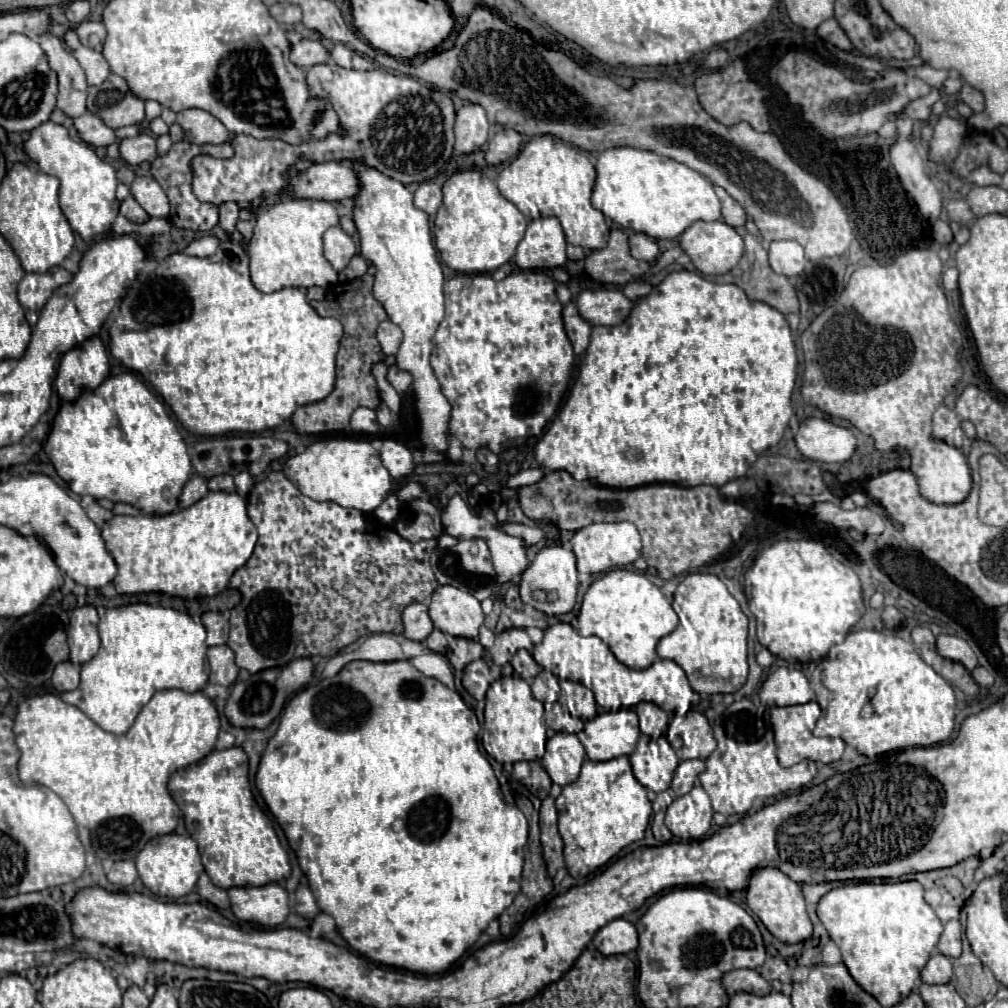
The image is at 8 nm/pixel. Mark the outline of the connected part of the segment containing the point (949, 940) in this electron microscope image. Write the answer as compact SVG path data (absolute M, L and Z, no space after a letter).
M950 920L946 926L944 926L944 932L942 932L942 938L938 942L938 952L948 956L948 958L958 958L962 954L962 926L958 920Z

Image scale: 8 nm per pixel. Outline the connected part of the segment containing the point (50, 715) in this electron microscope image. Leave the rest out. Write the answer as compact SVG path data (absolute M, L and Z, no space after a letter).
M164 690L164 692L158 692L152 696L152 700L140 710L140 714L136 716L130 732L126 734L112 734L112 732L106 732L102 730L98 724L94 724L80 708L72 706L72 704L66 704L64 700L60 700L58 694L38 694L38 696L30 696L26 698L20 706L18 706L18 714L16 714L16 720L14 720L14 734L16 734L16 744L22 752L20 756L20 764L18 764L18 776L24 784L40 784L40 786L46 786L50 788L52 792L56 792L64 804L70 808L74 820L76 820L76 826L78 826L78 836L84 844L84 848L88 852L94 852L96 858L100 860L134 860L138 856L138 852L144 848L144 844L150 840L150 836L160 836L160 834L170 834L174 832L176 824L178 824L178 816L180 816L180 810L176 806L176 802L172 800L170 792L168 792L168 778L174 770L178 768L186 768L190 766L192 762L198 762L202 760L208 752L214 750L214 744L216 744L216 738L218 738L218 732L220 732L220 716L218 716L218 710L214 706L214 702L200 690L200 692L182 692L182 690Z

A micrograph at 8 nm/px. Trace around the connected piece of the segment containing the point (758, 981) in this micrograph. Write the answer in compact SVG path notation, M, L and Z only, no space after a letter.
M734 970L722 978L722 986L726 988L728 996L738 992L748 992L756 996L766 996L772 992L770 984L756 972L756 970Z

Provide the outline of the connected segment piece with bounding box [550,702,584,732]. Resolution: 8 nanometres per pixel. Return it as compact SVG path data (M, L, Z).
M558 702L554 703L552 713L554 719L550 728L556 732L580 732L584 728L584 722L580 718L572 718Z

